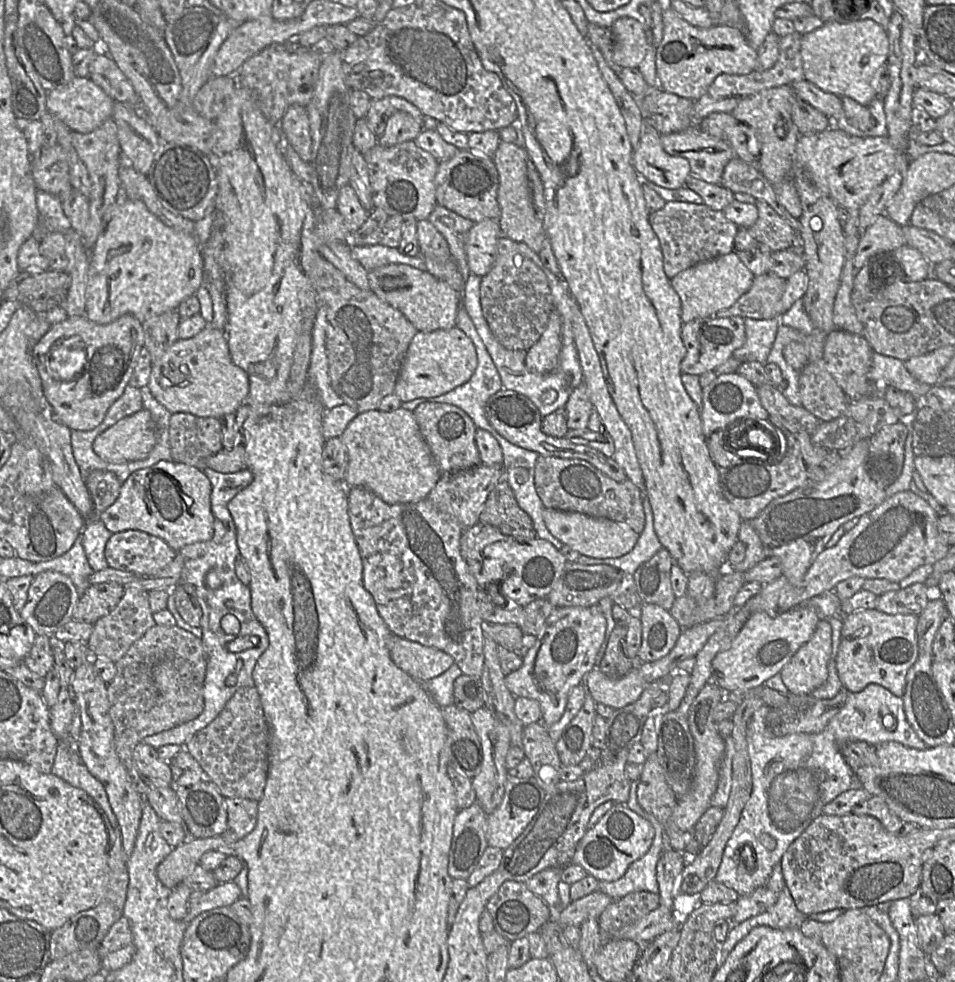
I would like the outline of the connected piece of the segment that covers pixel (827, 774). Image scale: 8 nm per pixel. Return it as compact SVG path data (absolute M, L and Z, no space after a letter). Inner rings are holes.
M869 684L862 691L856 693L848 691L843 707L818 733L794 733L775 737L768 732L766 727L766 717L769 710L768 706L762 705L753 712L747 724L746 742L751 764L752 792L741 812L738 824L725 845L721 863L714 879L735 890L740 897L753 893L767 883L774 866L780 862L792 842L803 833L815 818L823 814L824 805L849 789L861 787L853 770L839 751L839 742L857 740L876 746L884 742L896 741L915 749L928 747L907 720L903 698L894 695L879 684ZM886 715L894 717L893 729L888 729L883 725L883 718ZM762 834L769 834L775 838L776 846L773 850L767 849L760 842Z

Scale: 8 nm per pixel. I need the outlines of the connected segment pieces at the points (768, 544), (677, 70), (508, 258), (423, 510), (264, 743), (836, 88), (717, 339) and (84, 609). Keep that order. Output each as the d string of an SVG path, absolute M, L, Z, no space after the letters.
M861 439L846 451L838 451L840 460L832 471L819 482L809 481L785 496L771 501L763 511L750 520L758 534L767 557L777 557L782 563L782 575L792 584L799 584L817 556L825 549L833 533L847 521L861 517L874 510L885 499L885 489L880 488L870 477L866 463L869 454L869 439Z
M671 7L662 11L663 39L656 48L657 87L663 91L696 101L720 75L745 75L756 70L758 51L753 49L736 28L714 25L700 28L691 25Z
M506 236L499 238L494 265L481 279L480 304L491 333L508 350L528 351L545 331L549 315L555 310L545 274Z
M365 487L348 488L347 495L350 525L363 562L363 585L372 595L378 613L389 628L391 634L418 642L424 646L437 648L449 654L464 675L480 678L484 664L483 646L485 633L483 630L483 620L478 615L477 593L479 585L470 572L467 561L461 553L460 539L463 532L461 525L428 498L414 503L389 504Z
M255 686L238 689L220 714L195 733L184 748L216 784L225 798L246 798L259 802L268 772L269 732L260 695Z
M871 19L849 23L826 22L815 31L802 35L800 52L805 80L825 92L839 97L849 97L861 105L868 105L876 98L875 90L872 87L872 80L878 68L887 61L889 40L886 30Z
M711 316L698 318L683 323L681 338L685 346L685 356L681 361L681 372L700 376L708 371L714 371L718 366L732 357L733 352L745 341L744 318L739 316L718 318Z
M116 582L91 584L80 594L72 613L72 619L79 622L95 623L117 605L123 593L123 585Z

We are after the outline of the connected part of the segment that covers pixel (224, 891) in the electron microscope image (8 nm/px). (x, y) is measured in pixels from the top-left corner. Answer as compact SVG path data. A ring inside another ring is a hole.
M234 882L219 883L214 888L206 891L198 904L189 908L182 921L188 924L203 912L220 907L230 907L240 897L241 891Z

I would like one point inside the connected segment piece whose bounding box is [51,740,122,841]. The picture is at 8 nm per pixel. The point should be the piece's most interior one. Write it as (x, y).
(68, 765)

